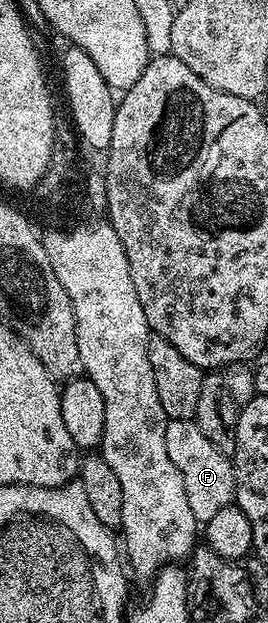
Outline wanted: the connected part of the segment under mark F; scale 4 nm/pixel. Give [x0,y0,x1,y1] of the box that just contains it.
[167,420,237,523]

